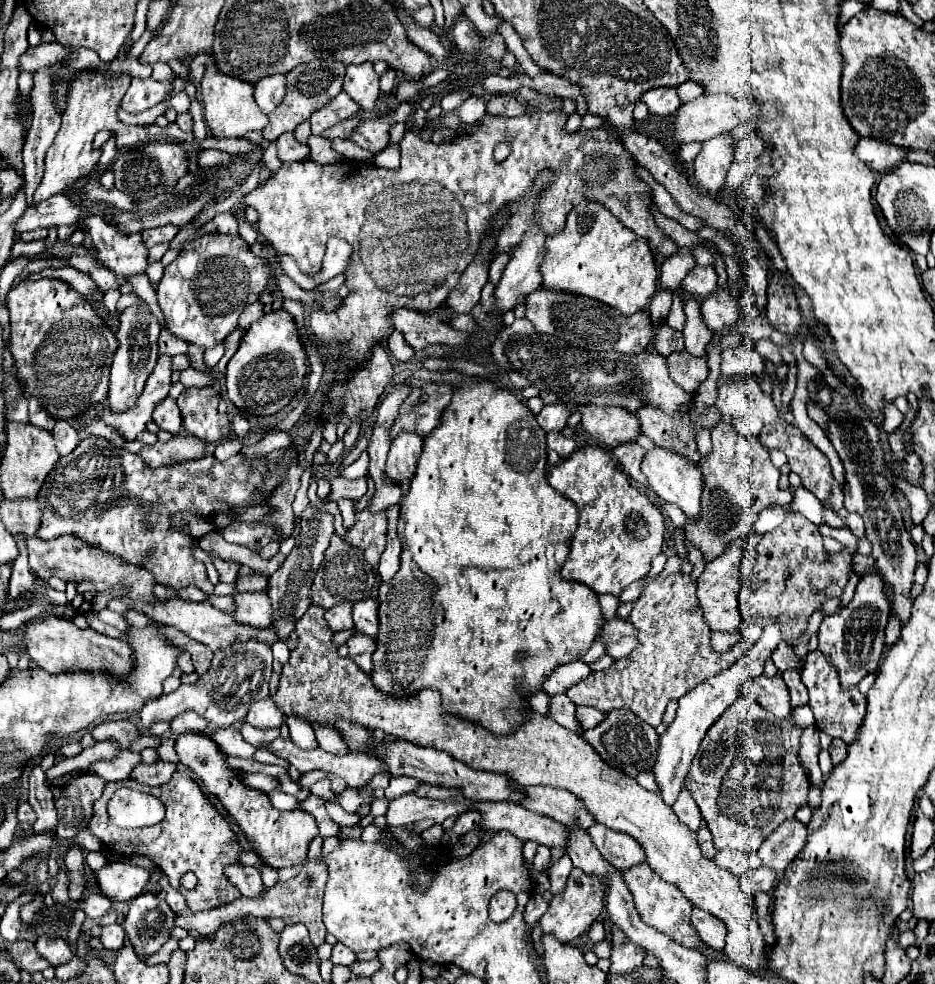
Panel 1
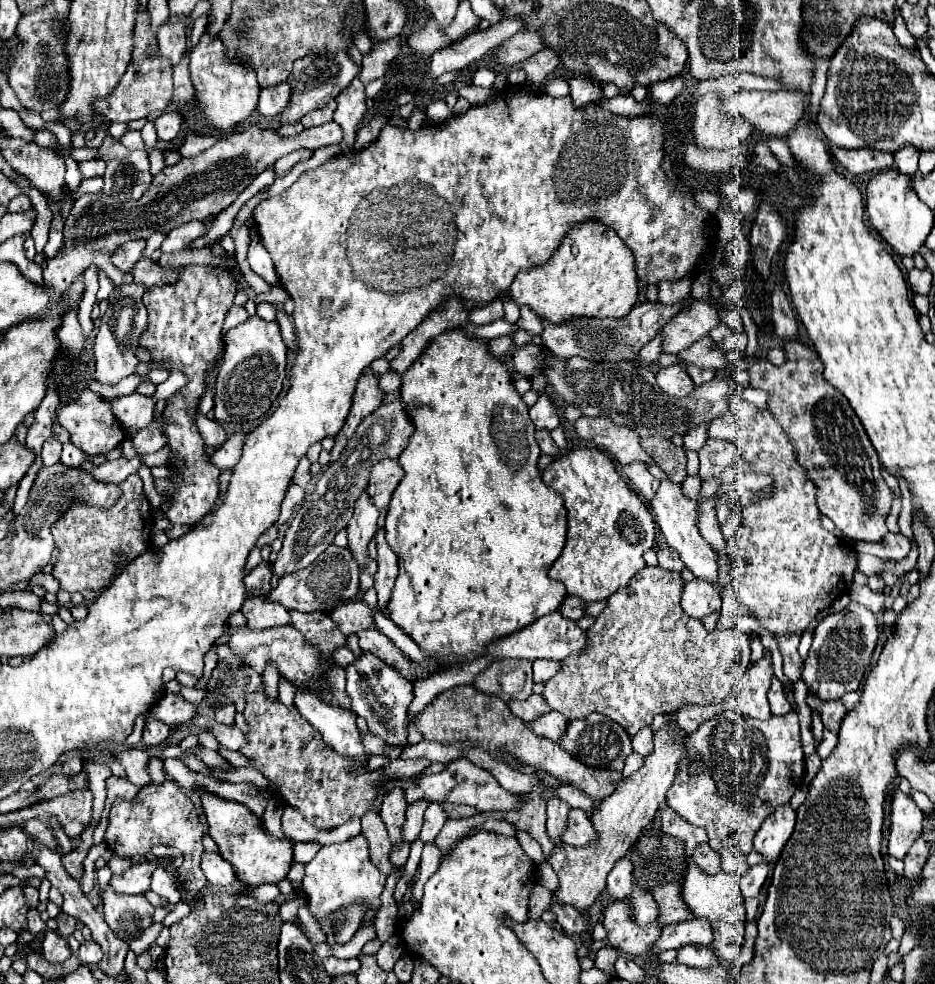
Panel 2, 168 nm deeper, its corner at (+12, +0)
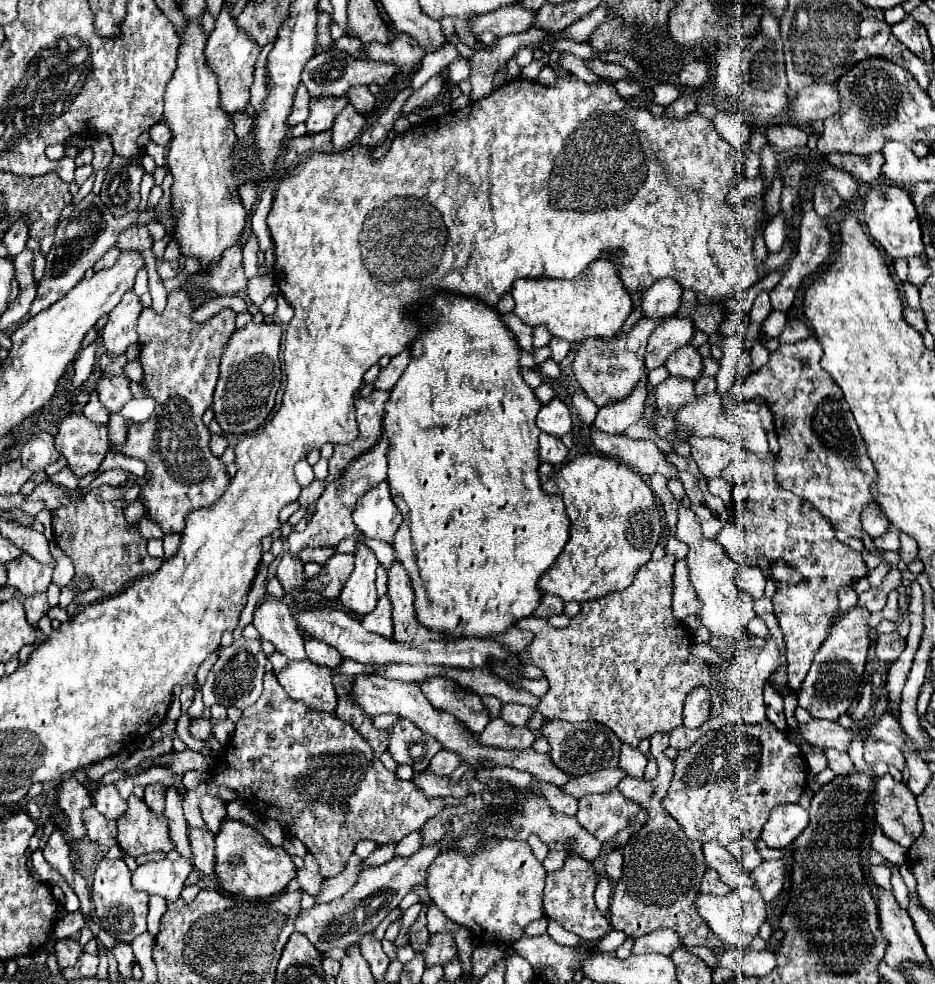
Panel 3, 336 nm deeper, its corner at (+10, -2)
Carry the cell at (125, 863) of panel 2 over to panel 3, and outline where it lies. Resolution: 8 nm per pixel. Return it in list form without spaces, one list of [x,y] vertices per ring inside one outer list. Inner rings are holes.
[[[104,858],[98,864],[92,884],[92,902],[96,908],[100,928],[104,928],[110,936],[122,942],[132,942],[138,934],[146,932],[146,916],[148,916],[148,894],[136,892],[130,884],[130,876],[132,870],[126,866],[122,858],[116,860]]]

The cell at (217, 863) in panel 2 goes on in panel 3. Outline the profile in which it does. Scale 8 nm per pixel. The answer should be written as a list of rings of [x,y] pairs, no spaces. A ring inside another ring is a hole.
[[[198,828],[188,830],[190,846],[194,852],[194,868],[198,868],[206,876],[214,876],[216,856],[214,856],[214,836],[210,832],[202,832]]]

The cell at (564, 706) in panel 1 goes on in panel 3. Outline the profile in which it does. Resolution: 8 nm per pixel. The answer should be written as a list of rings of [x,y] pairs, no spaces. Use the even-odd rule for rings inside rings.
[[[510,702],[510,704],[504,704],[504,706],[502,706],[500,718],[506,720],[506,722],[510,722],[510,724],[514,724],[514,726],[524,726],[524,724],[528,724],[528,720],[532,718],[532,714],[534,714],[534,708],[524,706],[524,704],[514,704],[514,702]]]

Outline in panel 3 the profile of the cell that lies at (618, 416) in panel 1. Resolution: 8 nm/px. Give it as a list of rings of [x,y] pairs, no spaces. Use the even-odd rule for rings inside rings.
[[[590,428],[590,440],[596,450],[624,462],[636,474],[650,476],[658,472],[666,478],[678,478],[676,468],[664,460],[664,454],[658,450],[654,440],[634,440],[626,434],[612,436],[596,428]]]

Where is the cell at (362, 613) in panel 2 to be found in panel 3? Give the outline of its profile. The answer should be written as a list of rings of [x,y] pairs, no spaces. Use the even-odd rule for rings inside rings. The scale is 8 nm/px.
[[[388,596],[378,598],[376,608],[370,614],[364,614],[360,618],[360,624],[374,634],[380,634],[384,638],[392,638],[392,618],[390,618],[390,602]]]

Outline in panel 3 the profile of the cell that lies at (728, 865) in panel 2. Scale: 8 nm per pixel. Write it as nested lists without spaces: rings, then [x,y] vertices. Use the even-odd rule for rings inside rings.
[[[742,840],[740,844],[736,842],[730,846],[730,852],[742,864],[742,868],[746,872],[752,872],[754,868],[758,868],[762,864],[760,854],[756,852],[756,842],[748,842],[748,840]]]

